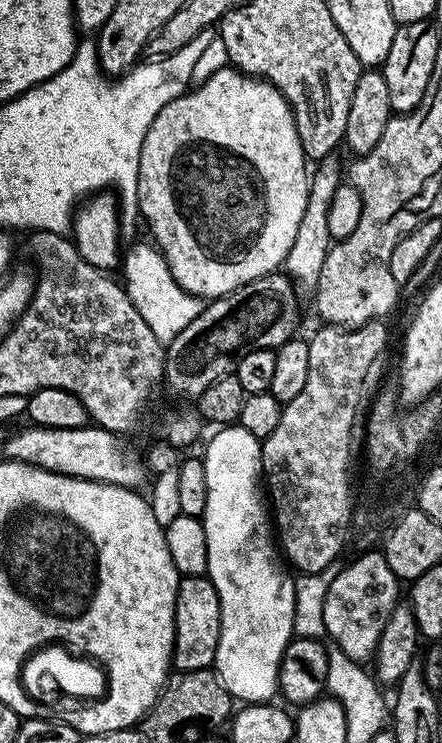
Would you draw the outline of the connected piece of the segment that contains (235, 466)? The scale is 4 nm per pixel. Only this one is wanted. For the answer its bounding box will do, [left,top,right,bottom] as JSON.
[164,426,296,704]

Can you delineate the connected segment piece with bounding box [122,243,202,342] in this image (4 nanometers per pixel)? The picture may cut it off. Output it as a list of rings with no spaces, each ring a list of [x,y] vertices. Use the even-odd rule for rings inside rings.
[[[136,244],[132,249],[125,251],[122,256],[122,269],[124,277],[122,283],[124,291],[127,292],[130,302],[134,302],[134,310],[142,314],[142,322],[150,326],[154,338],[161,342],[167,342],[178,338],[194,318],[198,318],[202,307],[199,296],[191,296],[178,282],[174,282],[174,274],[170,274],[170,266],[166,258],[161,254],[159,248],[148,244]]]

